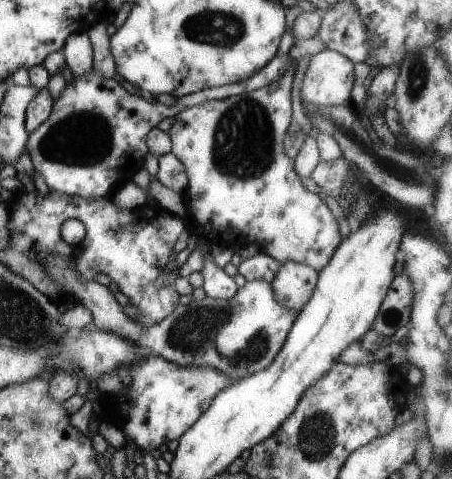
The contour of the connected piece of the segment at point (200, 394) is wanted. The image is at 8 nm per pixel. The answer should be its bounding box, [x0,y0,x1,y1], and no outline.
[101,354,232,452]

